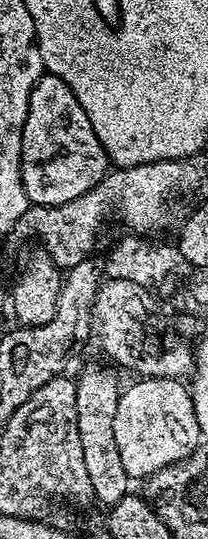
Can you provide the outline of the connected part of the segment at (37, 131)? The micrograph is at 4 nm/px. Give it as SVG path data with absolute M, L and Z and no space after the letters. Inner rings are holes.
M44 74L36 82L36 86L30 92L30 101L28 102L28 118L24 122L24 130L22 131L22 181L24 182L24 190L28 194L31 205L36 204L63 204L64 202L72 202L72 198L80 198L80 194L84 194L97 187L98 183L106 176L108 169L111 167L109 156L107 156L104 146L100 144L100 138L96 138L96 130L92 128L92 122L88 120L88 114L84 110L84 106L80 106L80 102L76 98L76 94L72 94L72 90L60 78Z

